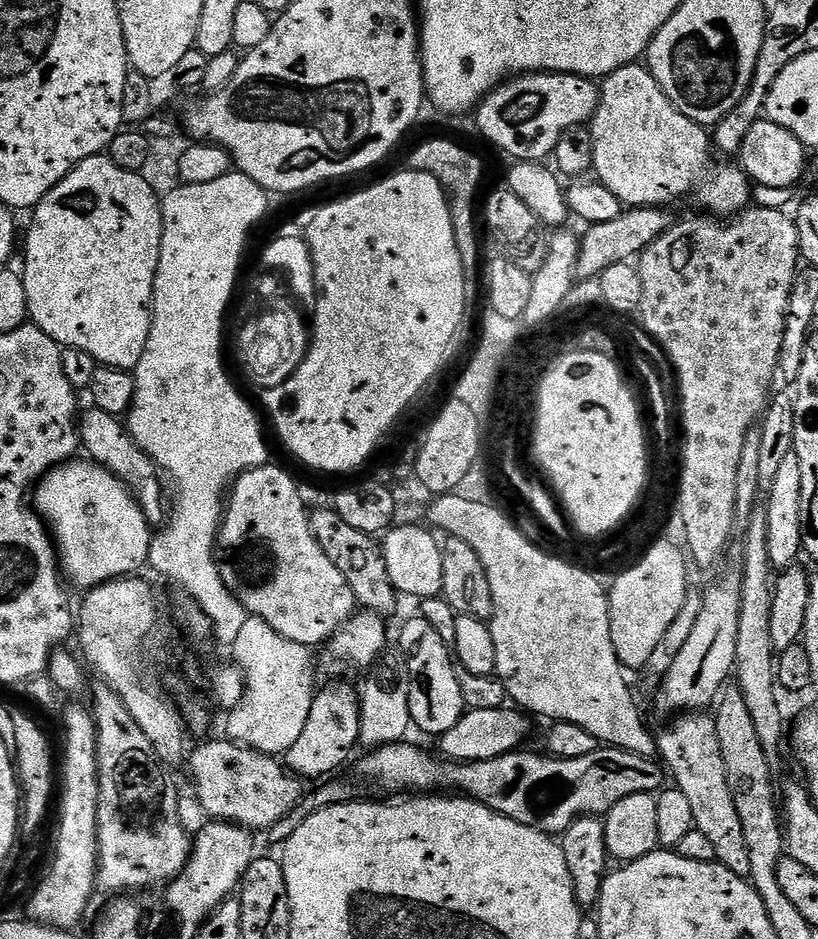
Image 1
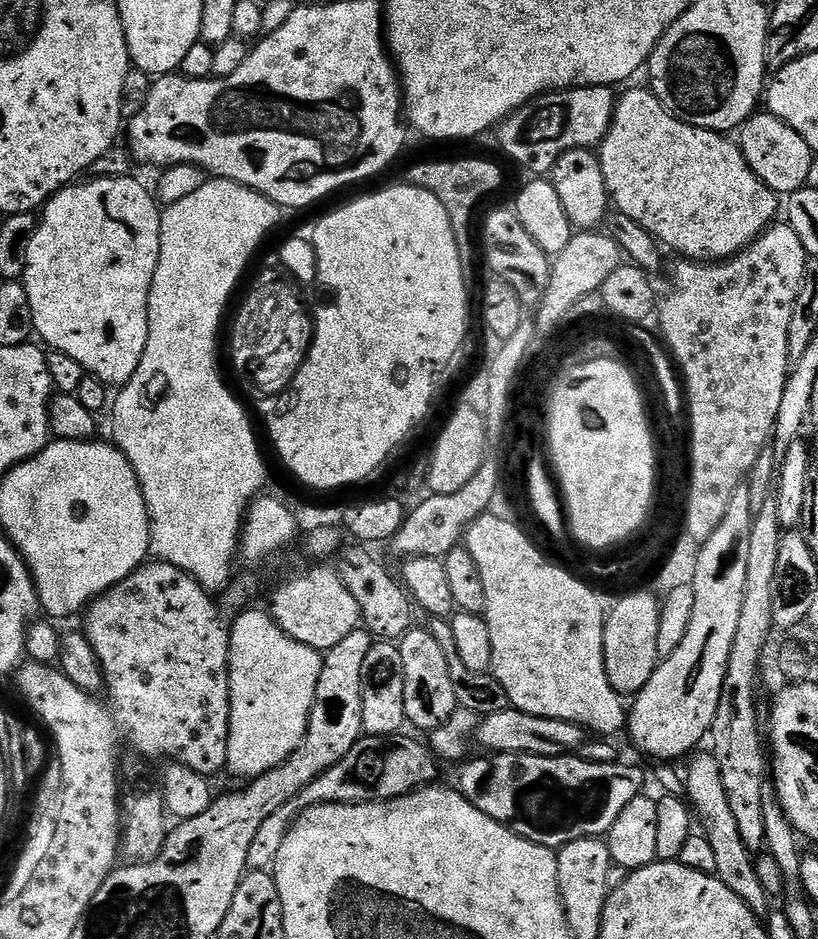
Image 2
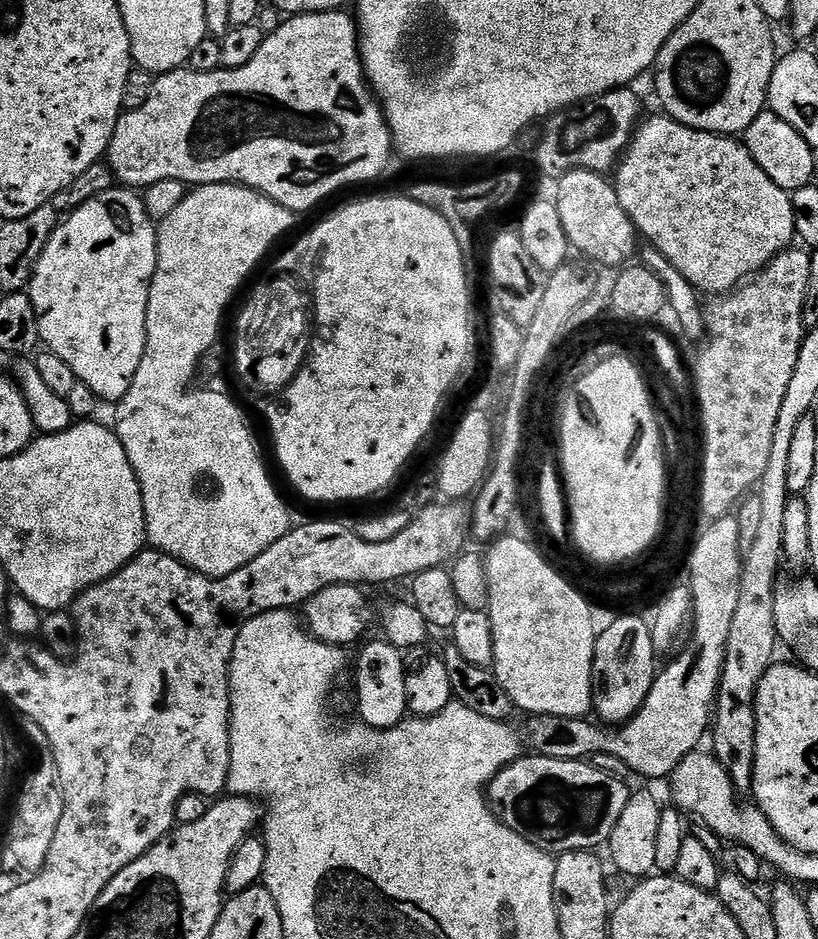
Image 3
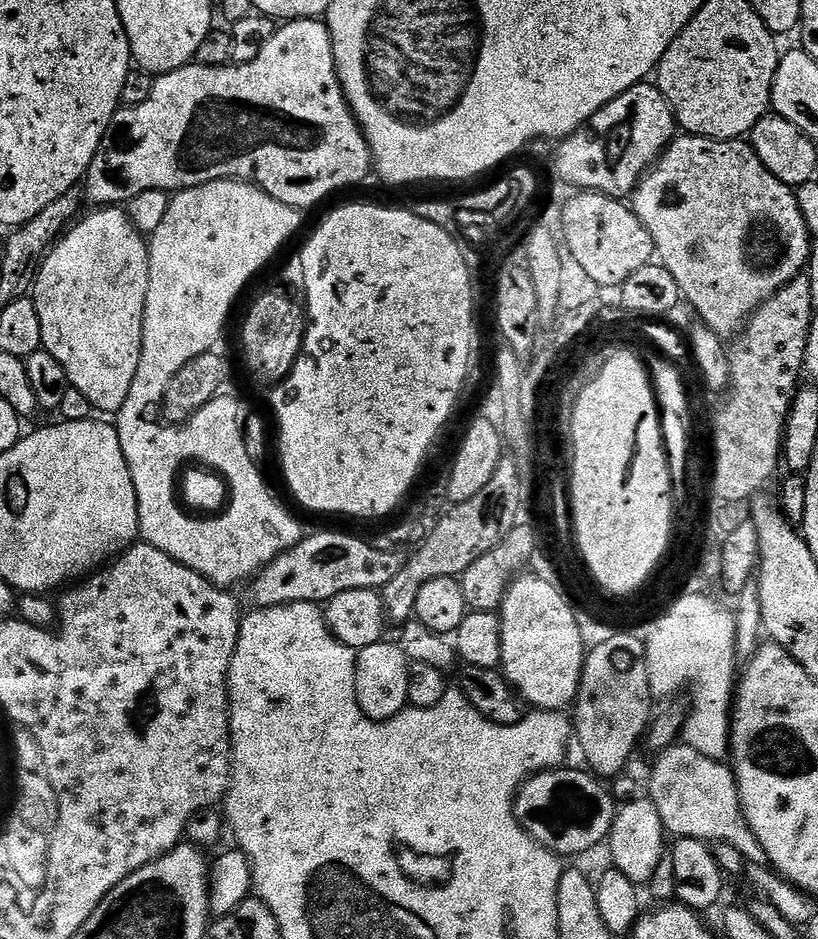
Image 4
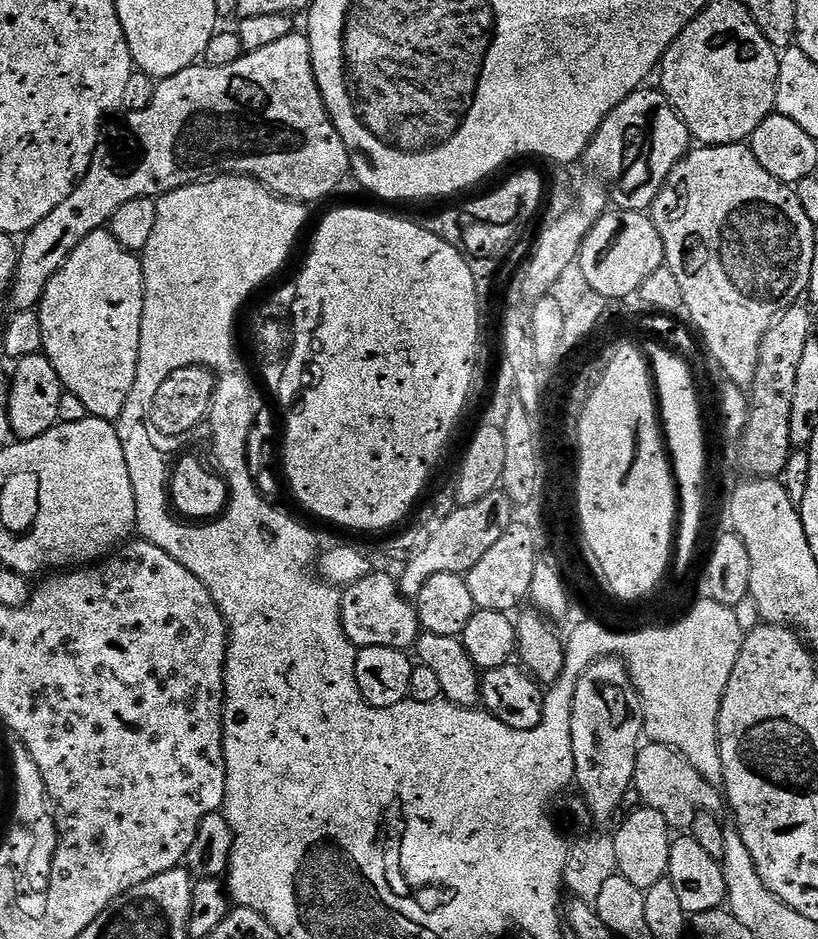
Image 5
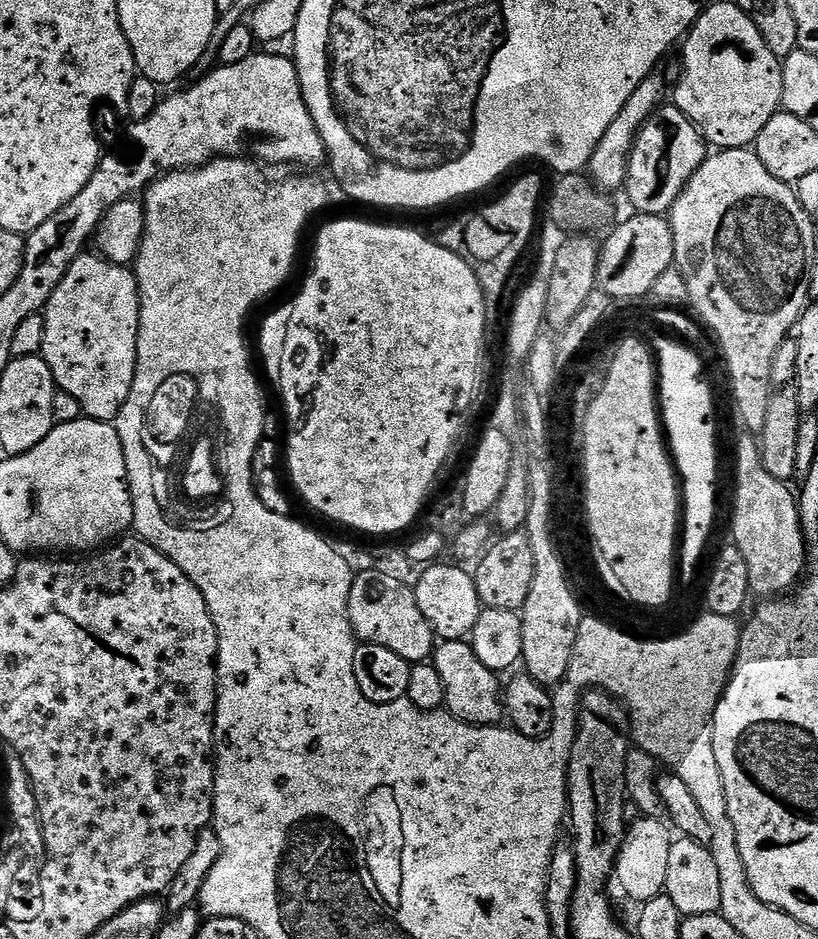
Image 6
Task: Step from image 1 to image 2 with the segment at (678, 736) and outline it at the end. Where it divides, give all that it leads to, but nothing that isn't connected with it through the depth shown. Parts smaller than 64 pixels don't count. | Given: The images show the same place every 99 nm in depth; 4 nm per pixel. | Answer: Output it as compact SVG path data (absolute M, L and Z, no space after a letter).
M700 750L687 764L688 776L686 772L682 783L686 789L686 799L698 821L699 831L708 839L715 856L718 857L714 875L723 884L730 886L730 890L734 890L734 894L738 894L738 898L742 898L742 902L746 902L752 912L767 913L770 897L758 878L753 849L748 848L746 842L742 842L742 834L738 834L738 822L734 822L734 813L731 812L730 801L726 798L726 786L722 786L722 774L718 770L715 756L711 751Z

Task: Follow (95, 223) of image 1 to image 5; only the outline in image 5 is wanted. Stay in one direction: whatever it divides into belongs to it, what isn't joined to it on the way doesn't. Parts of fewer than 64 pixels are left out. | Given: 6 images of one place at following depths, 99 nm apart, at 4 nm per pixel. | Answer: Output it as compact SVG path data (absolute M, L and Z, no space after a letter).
M102 227L96 232L91 232L66 258L66 262L50 278L46 290L42 294L38 311L42 322L42 342L44 343L43 355L47 356L49 362L58 370L58 378L64 383L65 389L74 394L78 394L78 399L86 405L89 417L98 420L111 420L113 422L120 419L122 406L126 406L126 398L130 398L130 390L134 390L134 378L138 374L138 354L140 353L140 335L142 334L142 306L144 305L144 266L141 257L137 253L127 249L118 238L107 228Z

